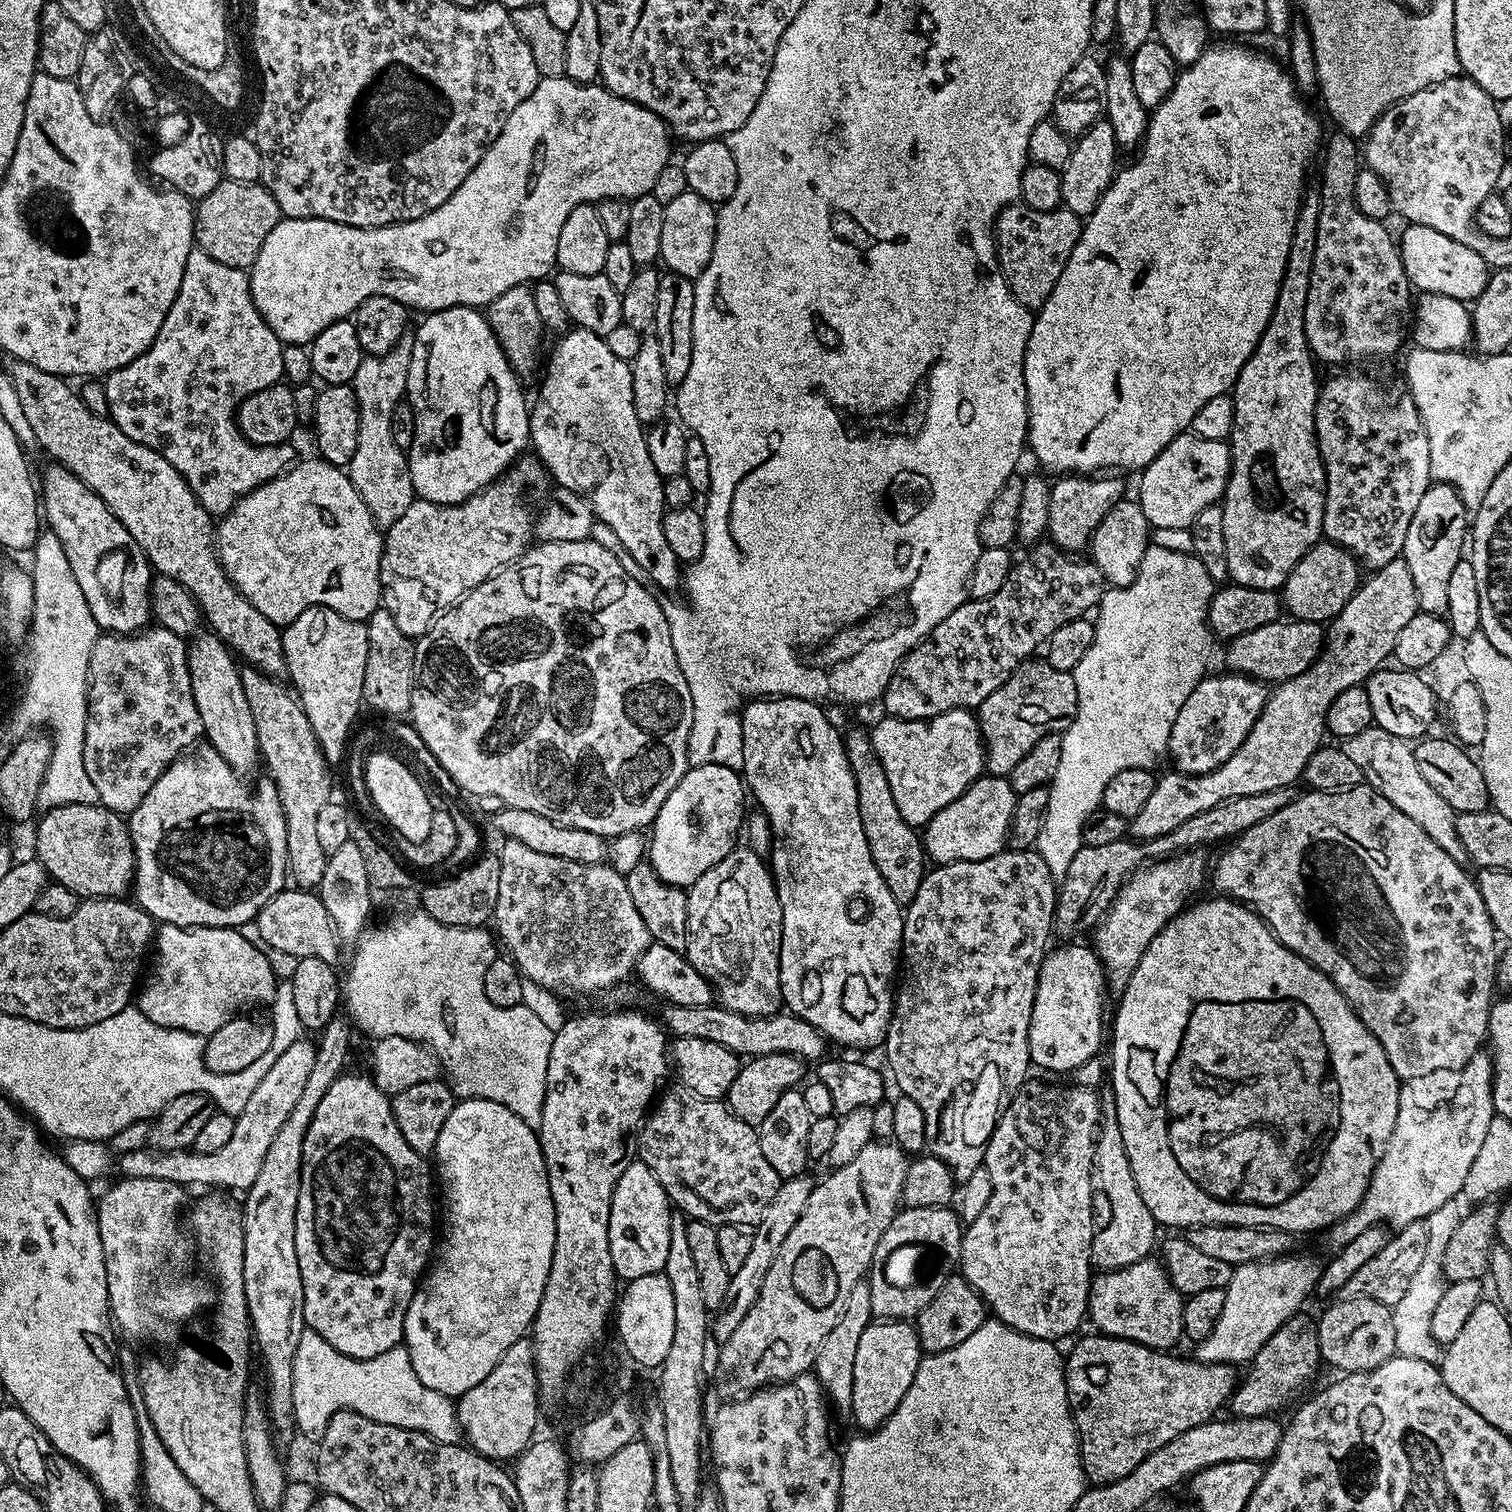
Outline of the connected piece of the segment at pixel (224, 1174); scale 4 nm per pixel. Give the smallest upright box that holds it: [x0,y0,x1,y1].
[118,1038,315,1190]

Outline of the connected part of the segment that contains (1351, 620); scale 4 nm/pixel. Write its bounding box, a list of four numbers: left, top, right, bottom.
[1131,559,1418,842]

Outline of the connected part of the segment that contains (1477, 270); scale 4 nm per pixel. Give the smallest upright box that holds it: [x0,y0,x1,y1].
[1398,224,1490,302]

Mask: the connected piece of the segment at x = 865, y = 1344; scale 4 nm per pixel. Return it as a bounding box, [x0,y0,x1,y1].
[850,1320,922,1433]

